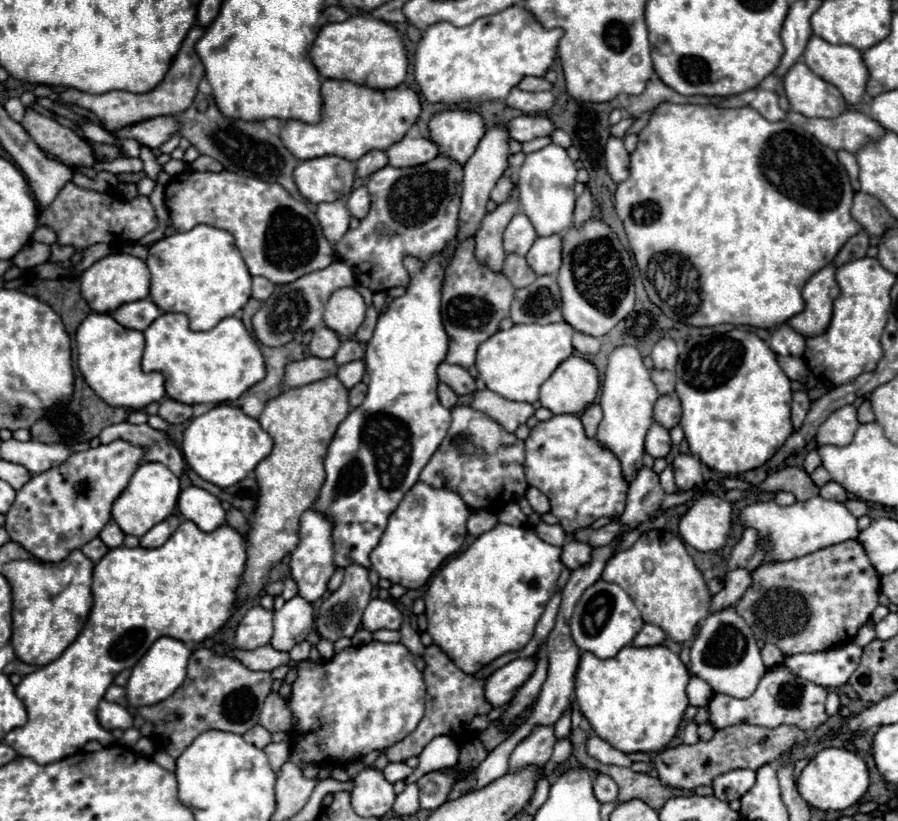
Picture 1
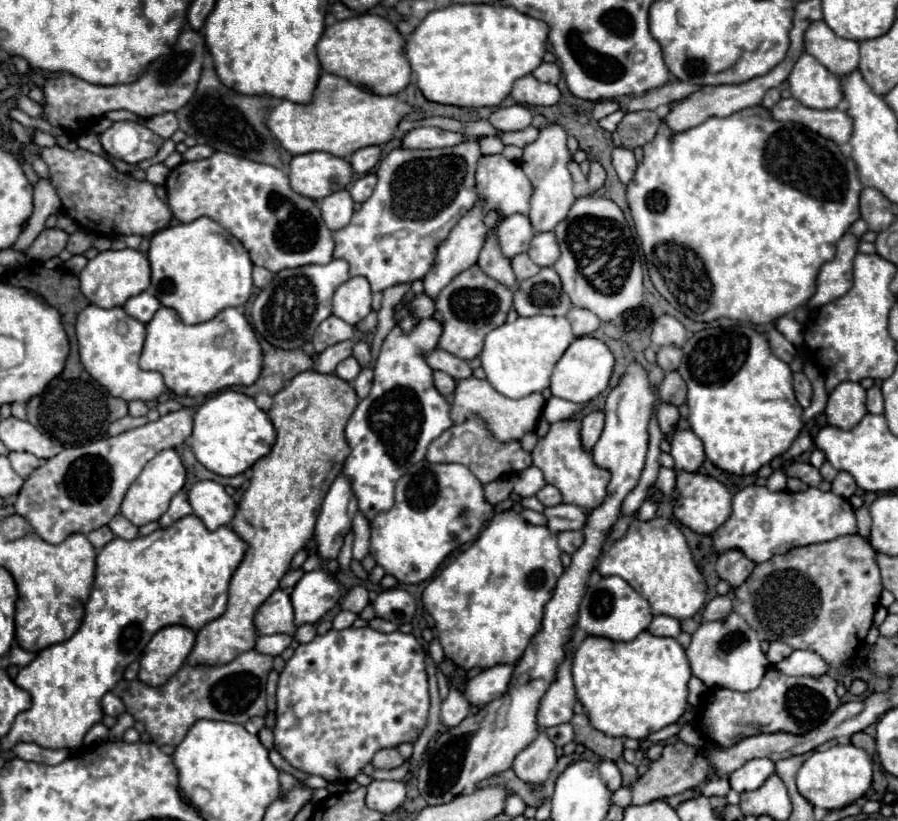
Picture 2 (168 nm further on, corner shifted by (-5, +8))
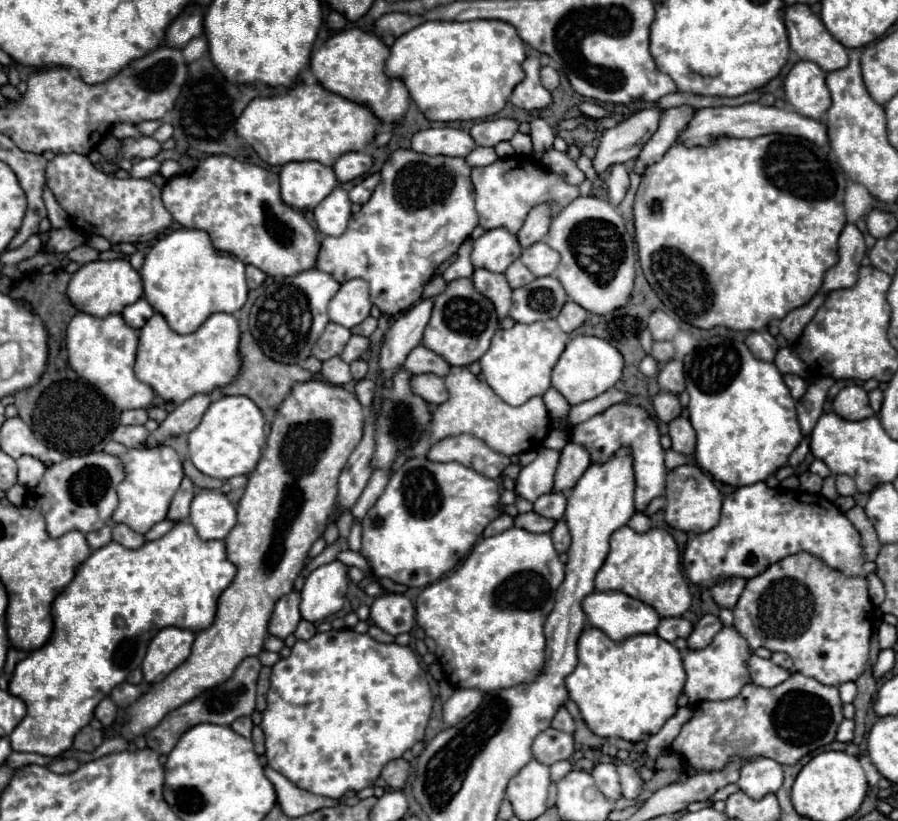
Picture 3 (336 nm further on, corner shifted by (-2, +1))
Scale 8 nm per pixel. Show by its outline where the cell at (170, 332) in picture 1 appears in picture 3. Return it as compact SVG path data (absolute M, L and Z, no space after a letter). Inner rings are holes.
M154 313L140 329L140 345L136 353L136 377L150 385L154 393L176 405L190 399L196 393L210 393L224 387L234 379L234 367L238 367L238 321L228 313L210 315L194 333L174 333L166 319Z

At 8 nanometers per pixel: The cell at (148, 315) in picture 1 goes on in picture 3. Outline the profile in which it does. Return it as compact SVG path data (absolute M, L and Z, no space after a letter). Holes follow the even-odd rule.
M142 297L142 299L138 299L136 303L128 305L128 307L122 311L122 317L124 317L124 321L126 321L132 329L142 329L144 323L150 319L152 313L154 313L154 309L152 309L150 303Z

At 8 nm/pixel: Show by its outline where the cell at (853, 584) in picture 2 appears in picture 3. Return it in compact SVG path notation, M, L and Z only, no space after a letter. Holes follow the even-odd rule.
M808 553L790 555L768 567L766 573L746 583L744 593L734 609L734 627L748 641L750 649L766 647L770 651L784 651L792 657L794 669L824 685L840 687L842 683L856 681L868 667L868 647L872 633L874 605L868 595L866 577L846 577Z

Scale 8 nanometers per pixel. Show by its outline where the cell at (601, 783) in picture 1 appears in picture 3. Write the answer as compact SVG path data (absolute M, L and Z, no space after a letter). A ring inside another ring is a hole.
M600 763L600 765L596 765L596 767L592 769L592 777L594 777L594 781L596 781L596 787L600 789L600 793L602 793L608 801L616 803L616 801L622 797L616 765L612 765L612 763Z

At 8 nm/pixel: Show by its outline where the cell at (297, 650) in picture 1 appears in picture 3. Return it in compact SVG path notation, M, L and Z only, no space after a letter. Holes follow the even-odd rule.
M304 619L300 621L298 629L294 631L296 639L310 639L314 633L316 633L316 625L314 625L314 623L310 623L310 621L304 621Z

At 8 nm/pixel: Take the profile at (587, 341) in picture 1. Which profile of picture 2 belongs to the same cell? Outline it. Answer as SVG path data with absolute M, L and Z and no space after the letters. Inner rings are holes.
M571 308L567 318L569 318L569 322L573 326L573 334L577 338L591 336L601 326L601 320L597 320L597 316L593 316L593 312L583 310L583 308Z

